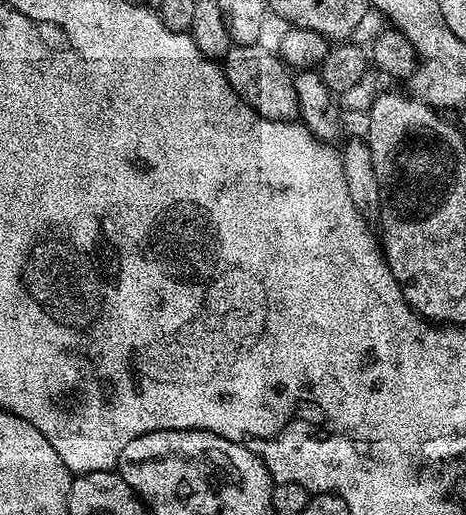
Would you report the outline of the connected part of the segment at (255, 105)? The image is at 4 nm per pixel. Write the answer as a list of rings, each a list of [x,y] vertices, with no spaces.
[[[235,45],[228,50],[221,70],[227,84],[235,90],[236,95],[256,115],[275,123],[286,123],[294,120],[297,115],[298,103],[295,92],[289,82],[288,72],[274,50],[266,51],[260,45]]]

